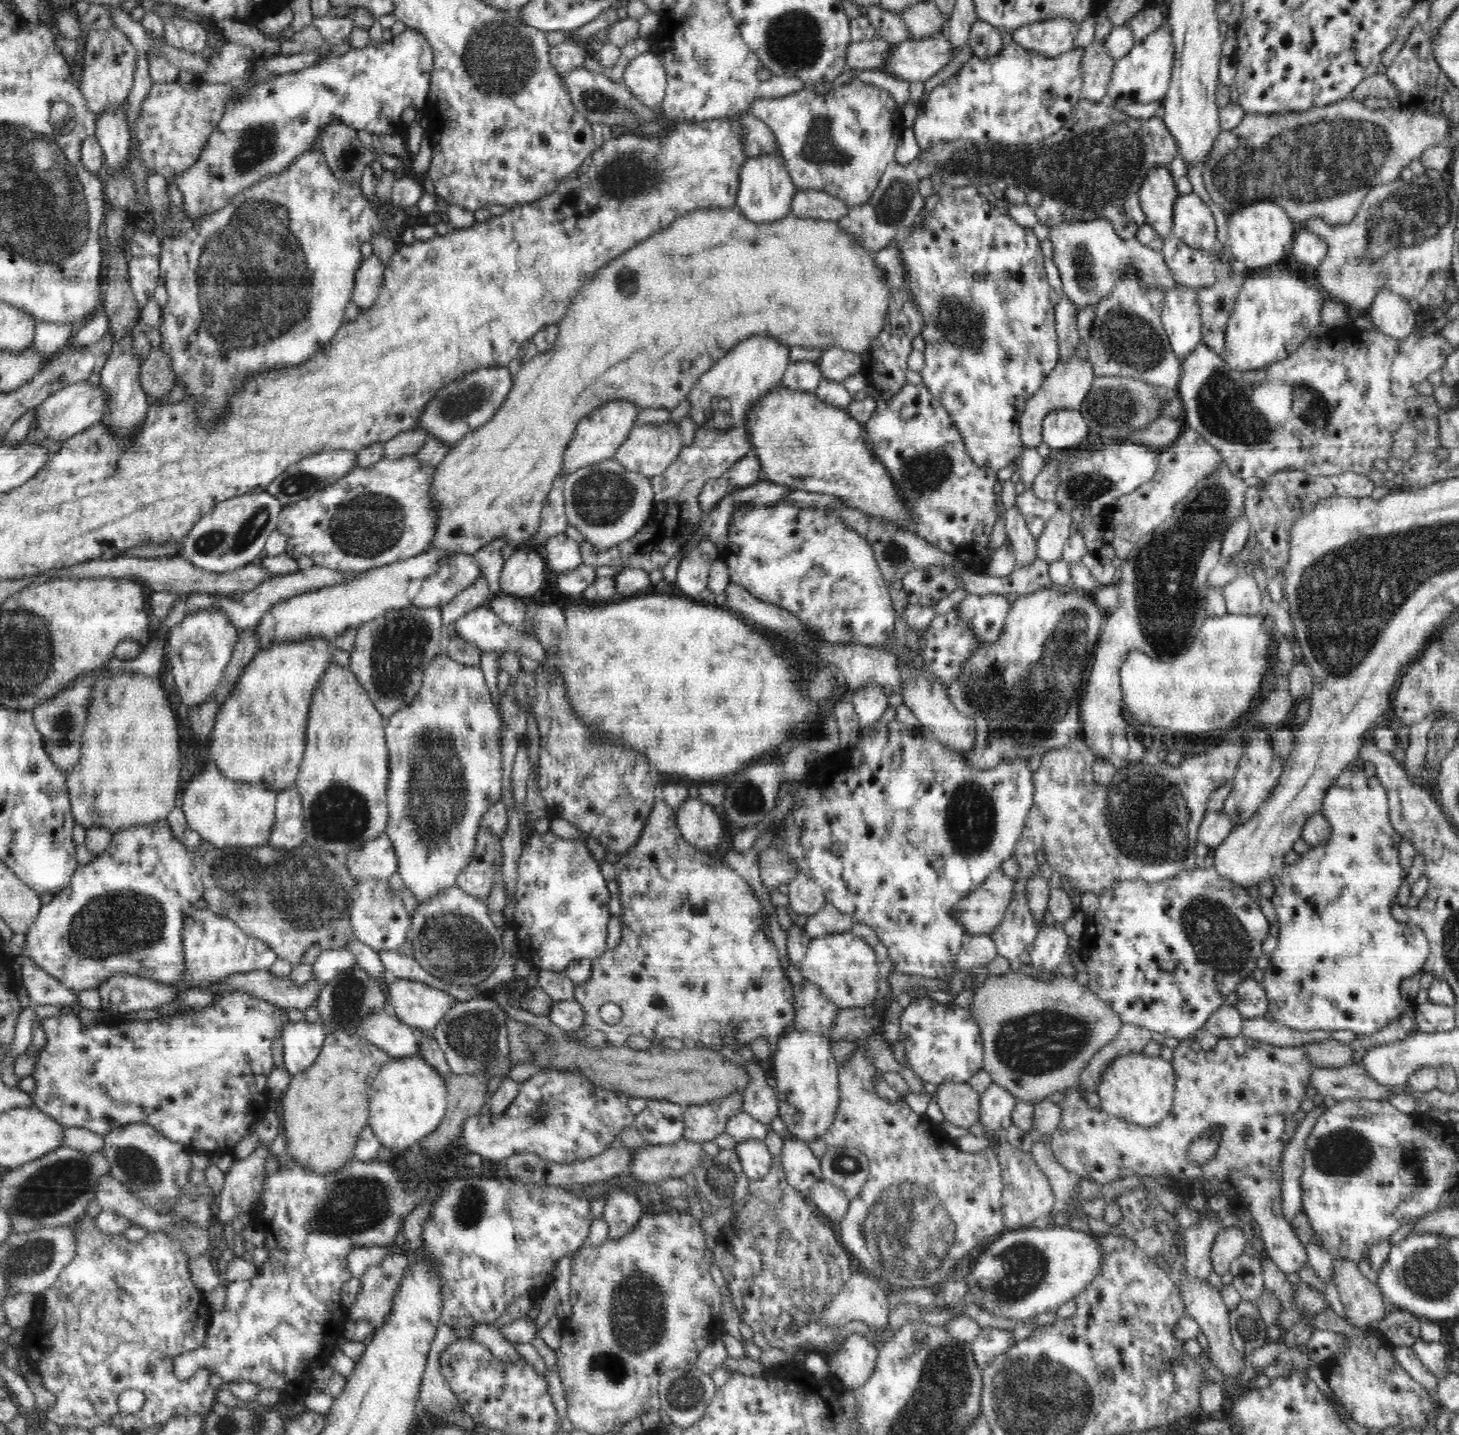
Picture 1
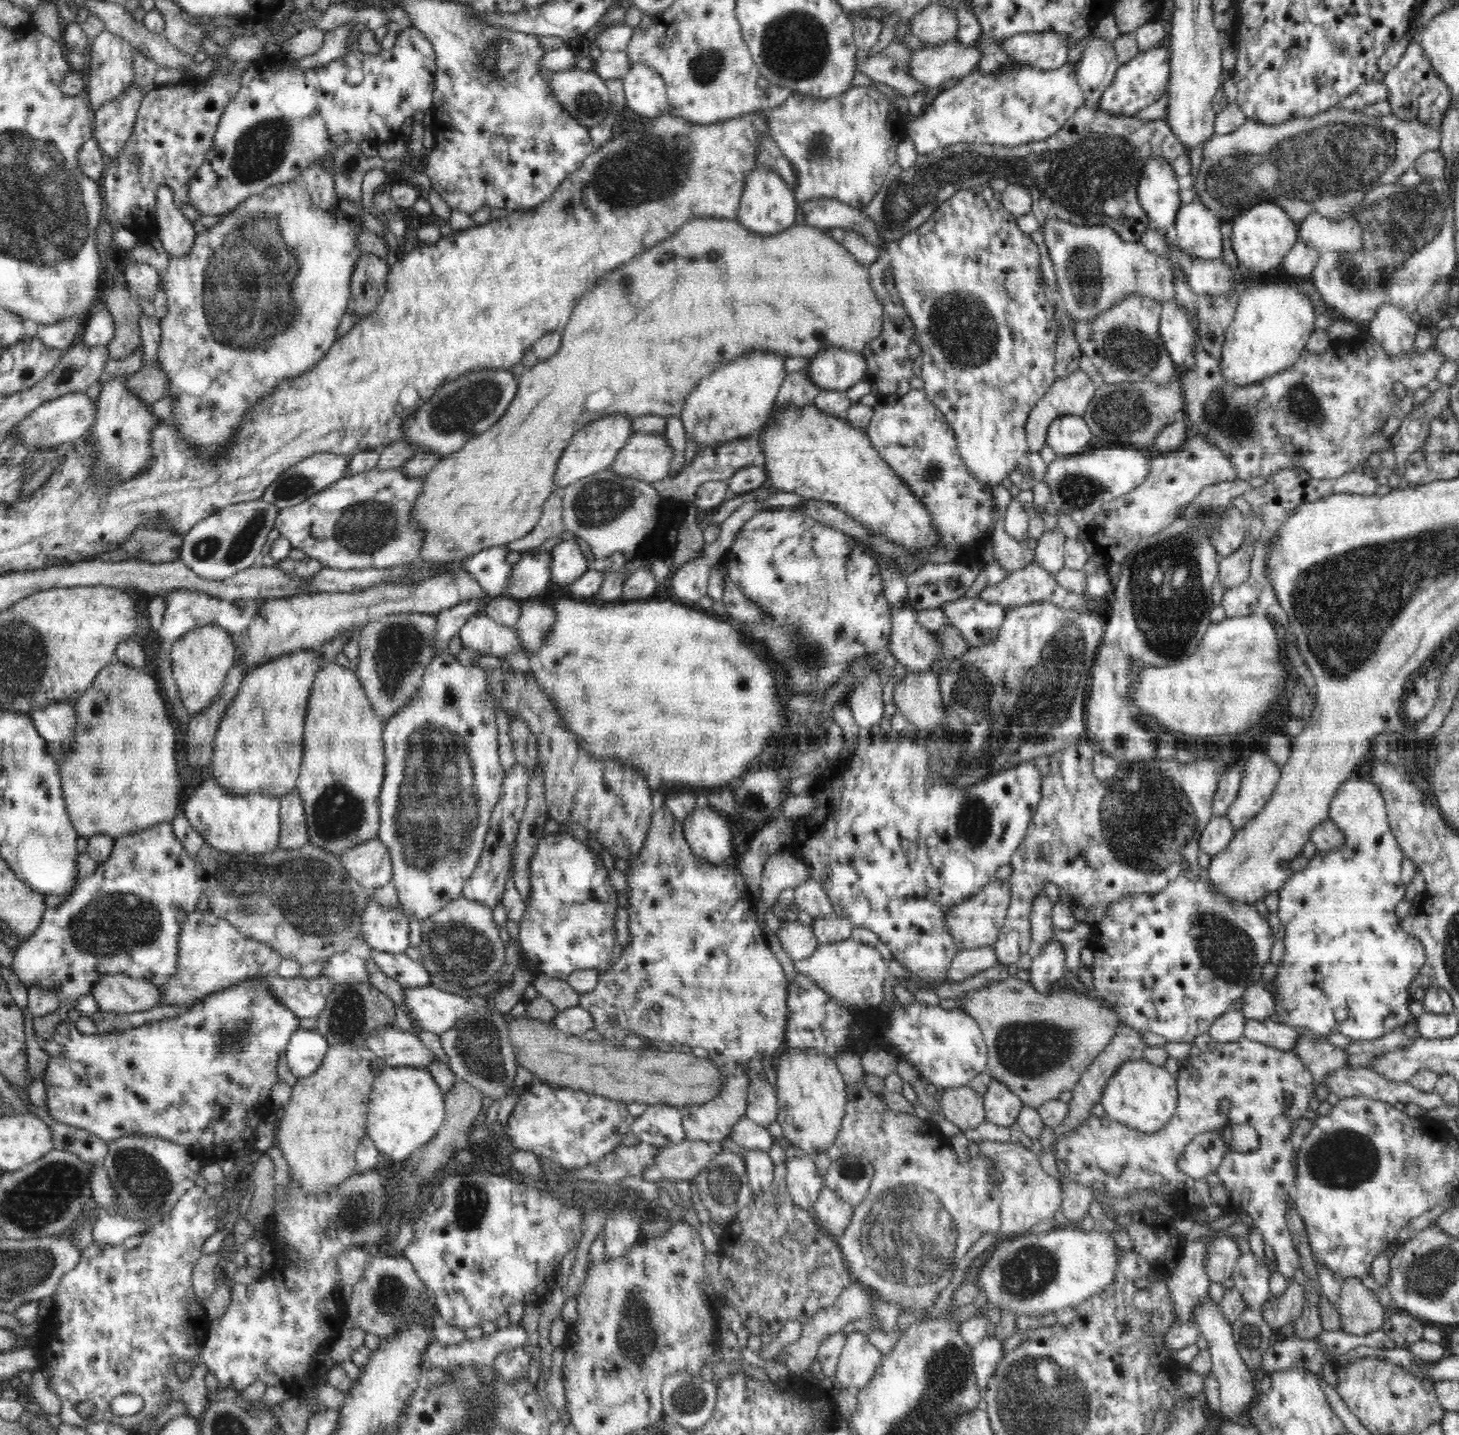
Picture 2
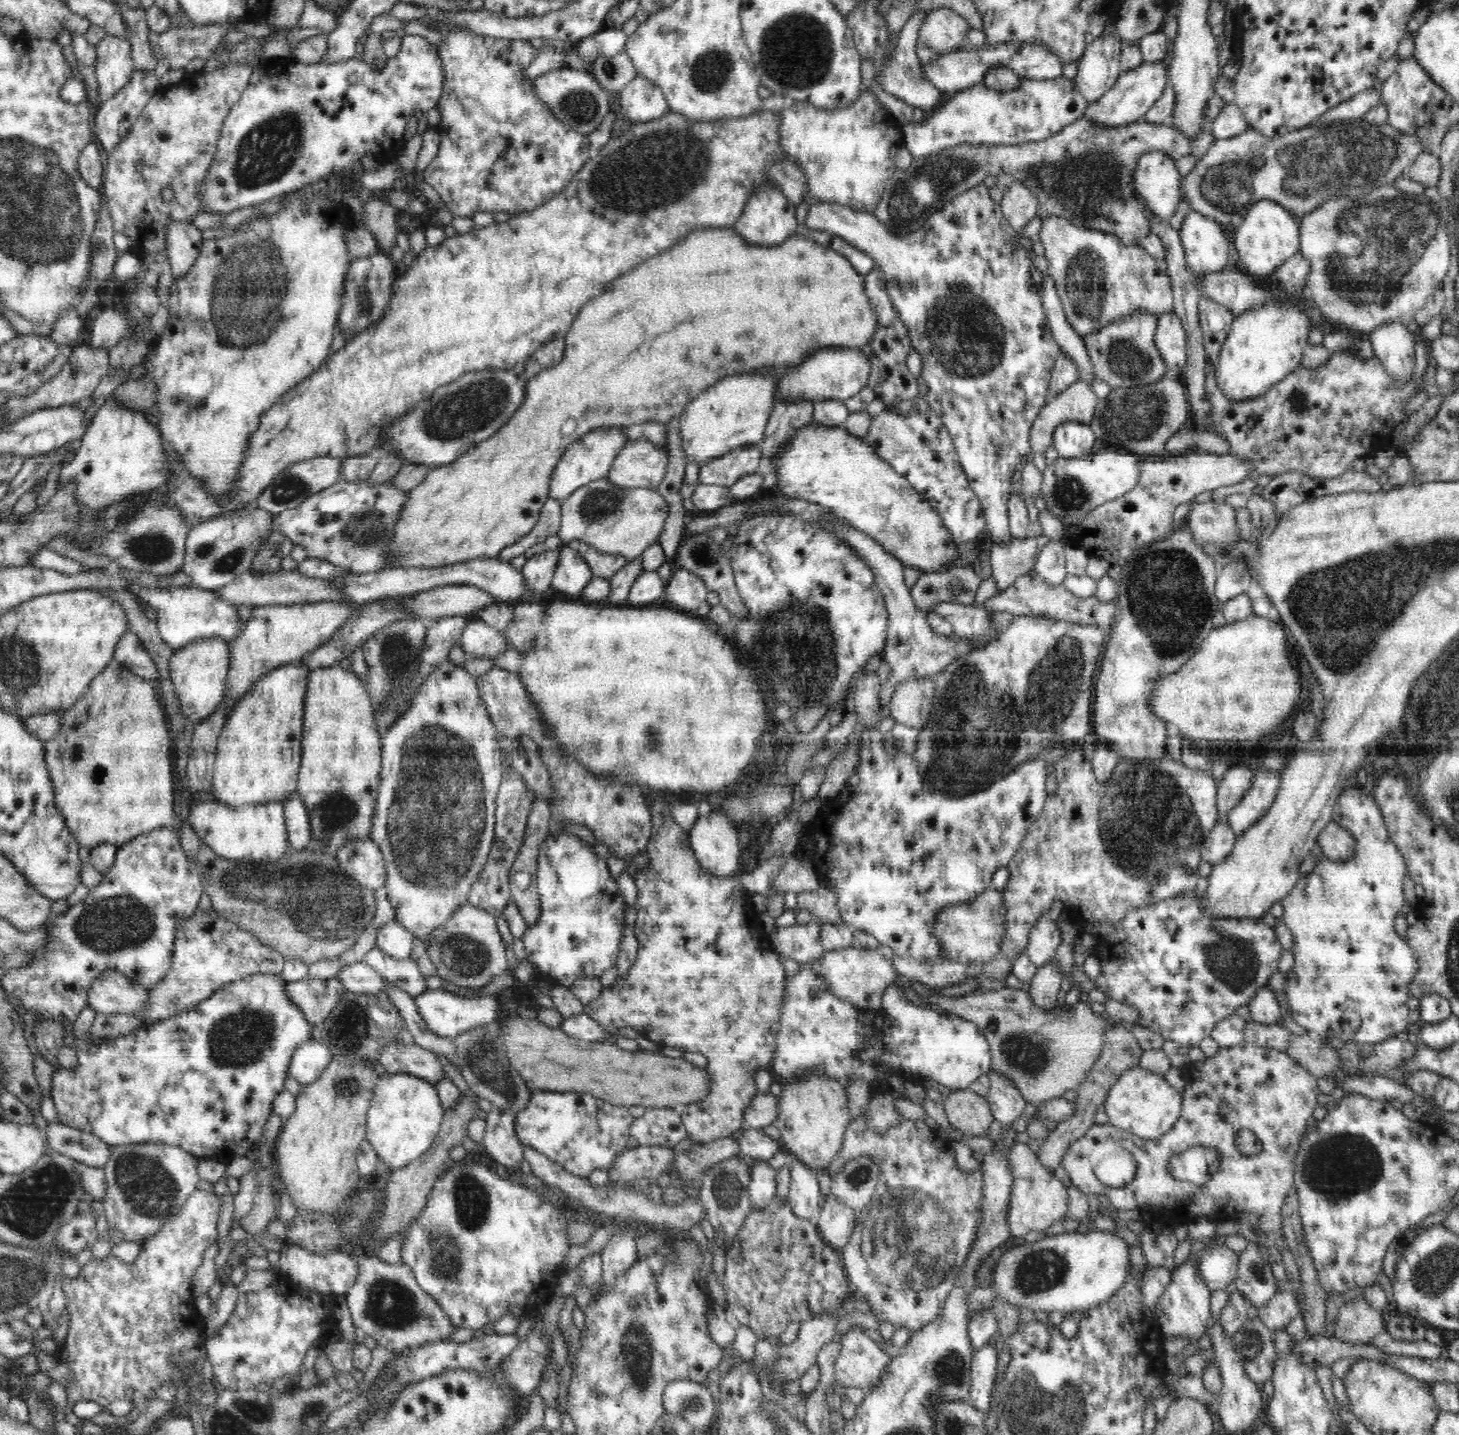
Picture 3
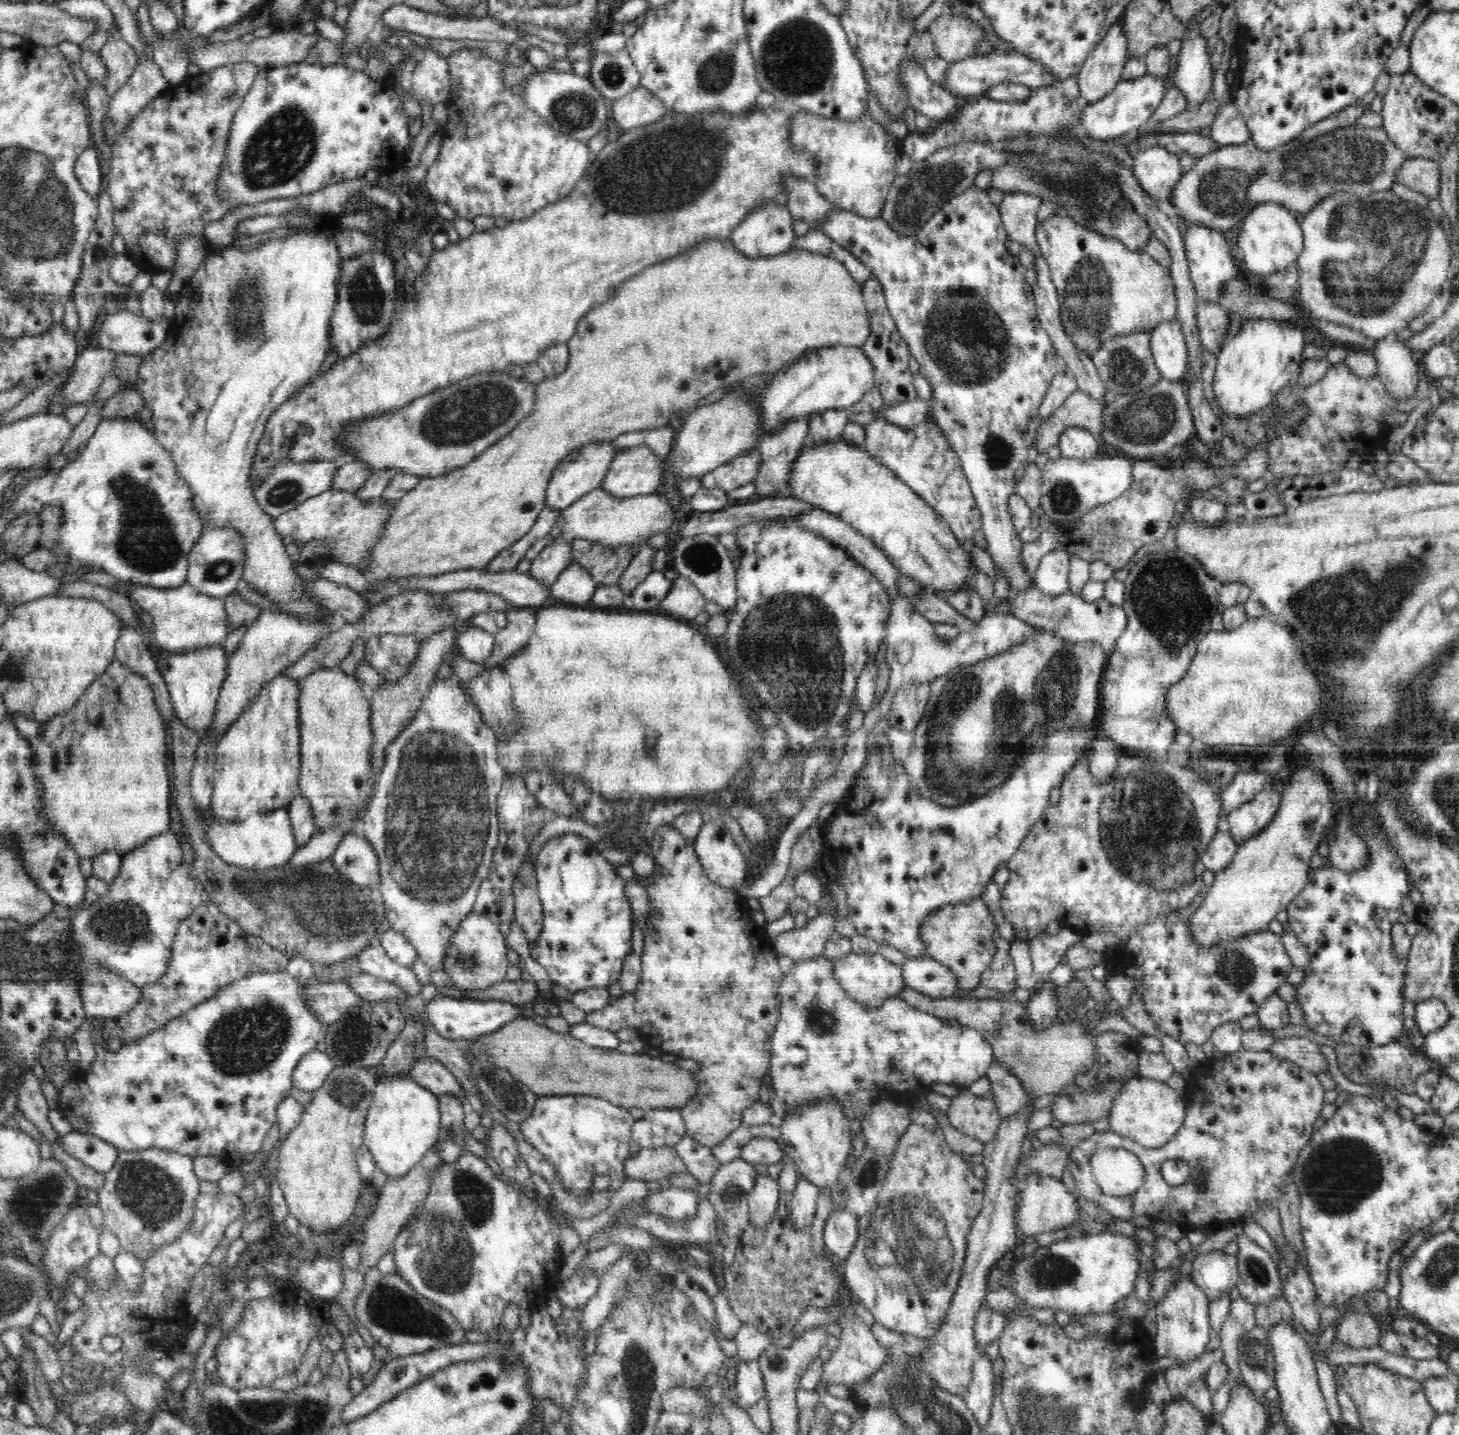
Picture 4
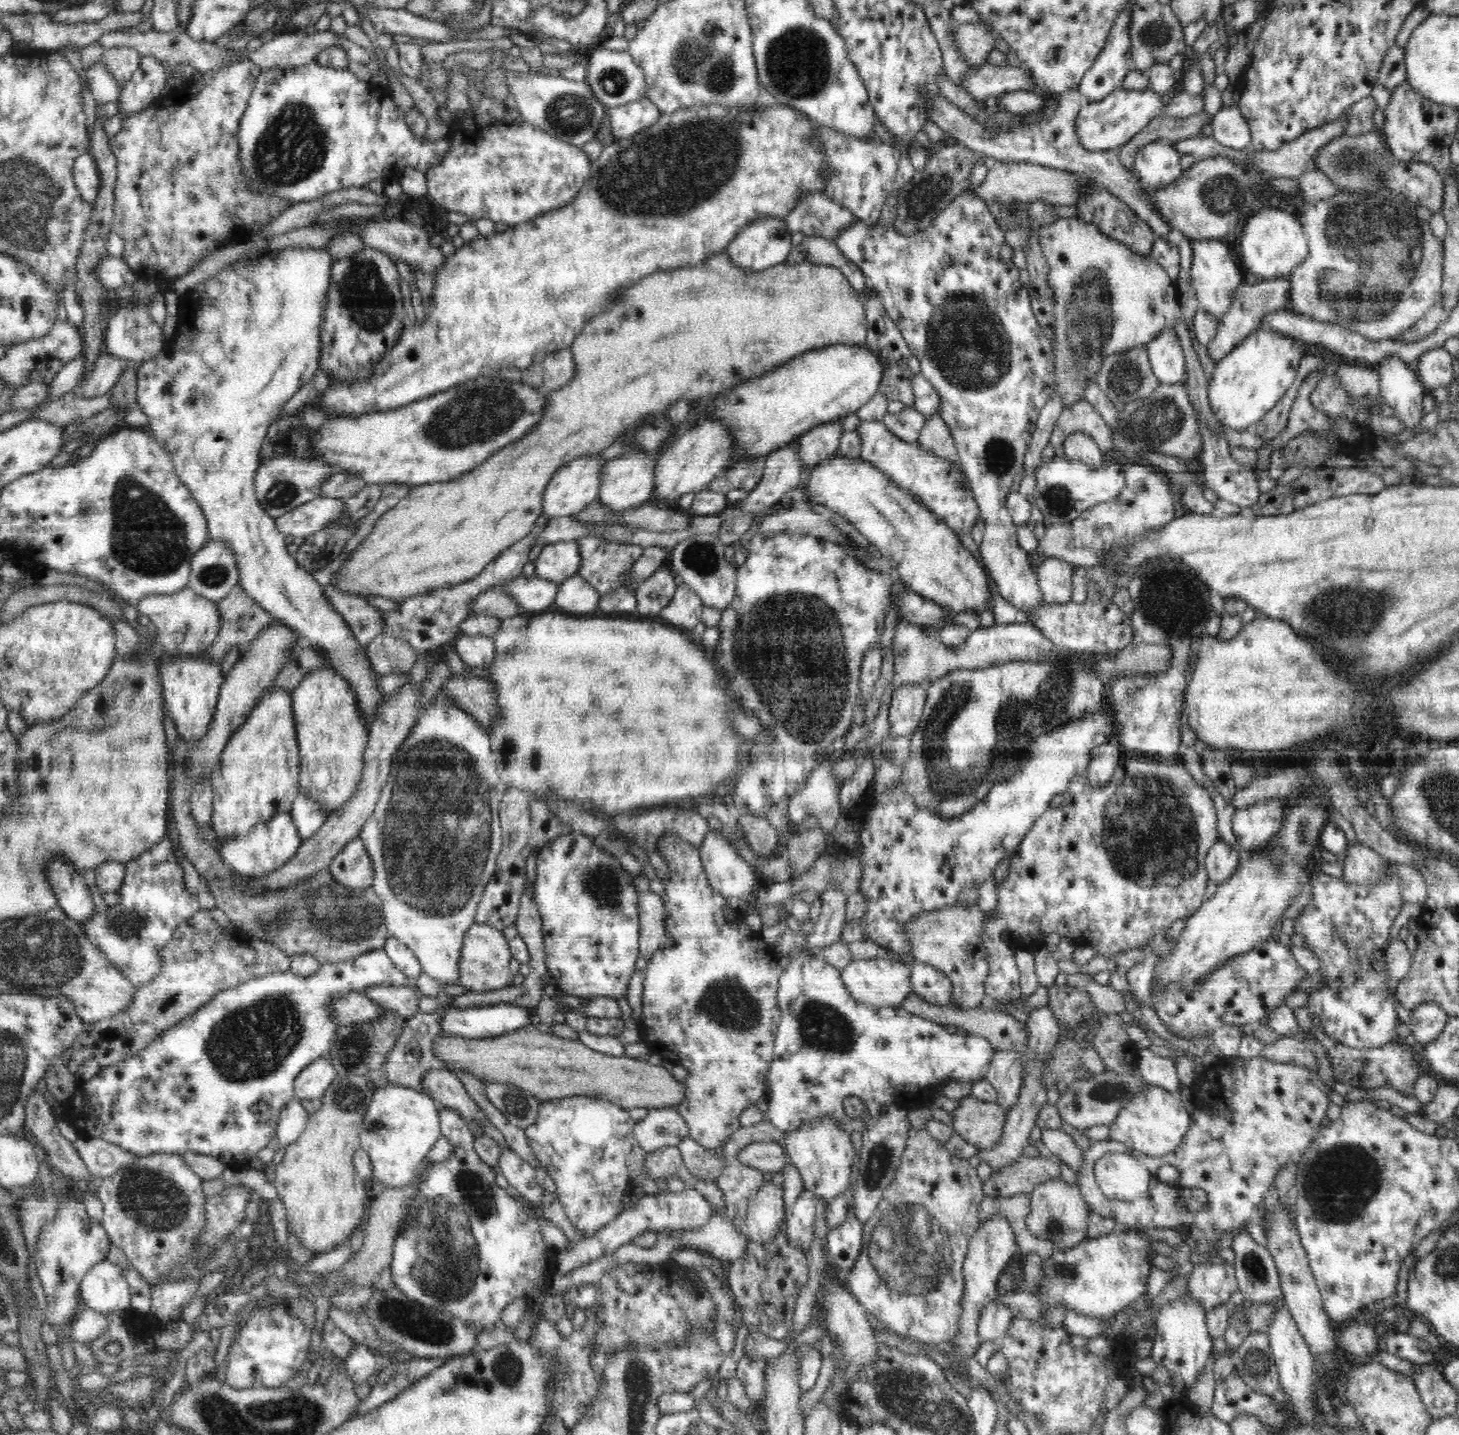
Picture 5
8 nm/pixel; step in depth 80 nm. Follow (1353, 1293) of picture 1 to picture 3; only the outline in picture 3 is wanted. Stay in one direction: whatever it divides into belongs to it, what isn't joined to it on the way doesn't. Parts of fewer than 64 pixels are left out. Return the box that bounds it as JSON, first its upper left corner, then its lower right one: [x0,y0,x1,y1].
[1334,1295,1385,1344]

